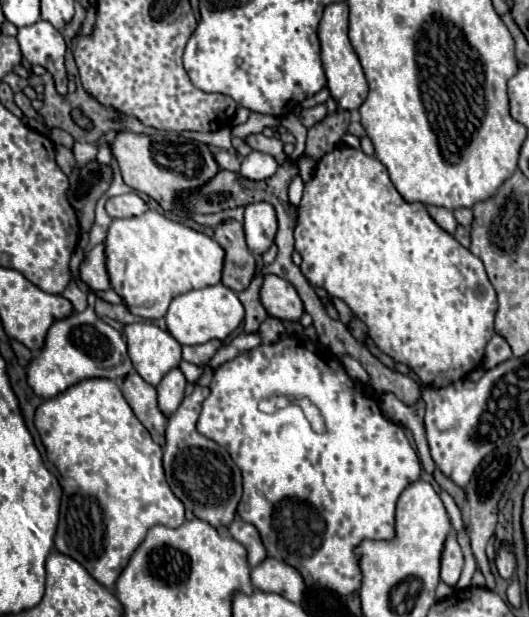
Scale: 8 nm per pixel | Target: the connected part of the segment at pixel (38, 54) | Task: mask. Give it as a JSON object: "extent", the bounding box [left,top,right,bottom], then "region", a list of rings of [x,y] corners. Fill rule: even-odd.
{"extent":[16,20,76,95],"region":[[[38,20],[32,26],[18,28],[16,40],[22,56],[31,65],[44,66],[48,72],[52,72],[52,76],[56,76],[55,86],[59,94],[64,95],[68,90],[76,90],[75,81],[68,82],[64,64],[68,46],[62,34],[50,22]]]}

